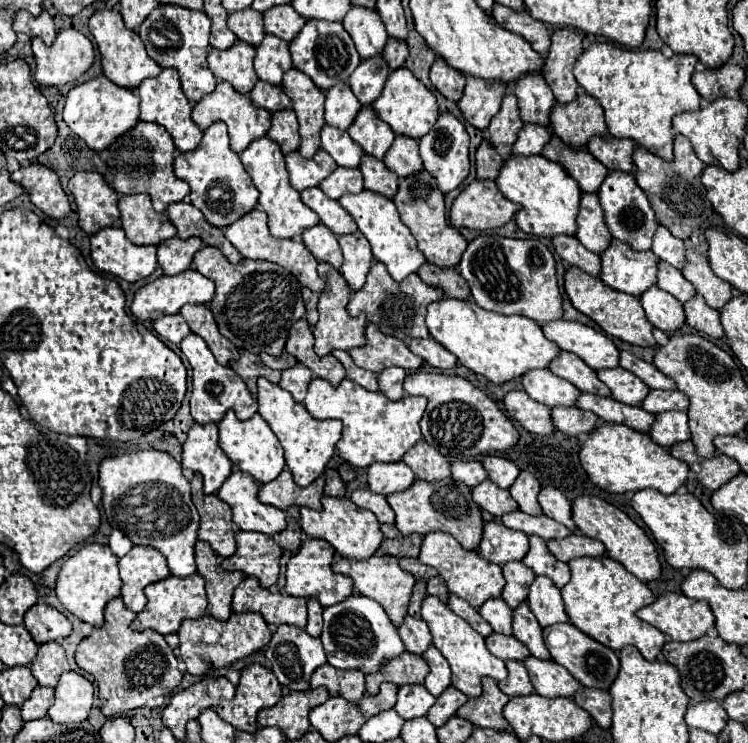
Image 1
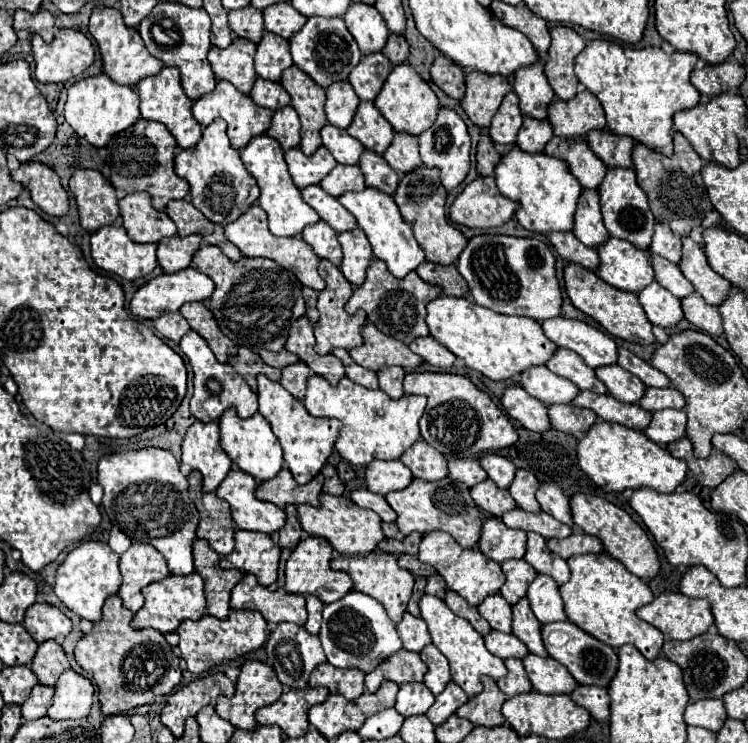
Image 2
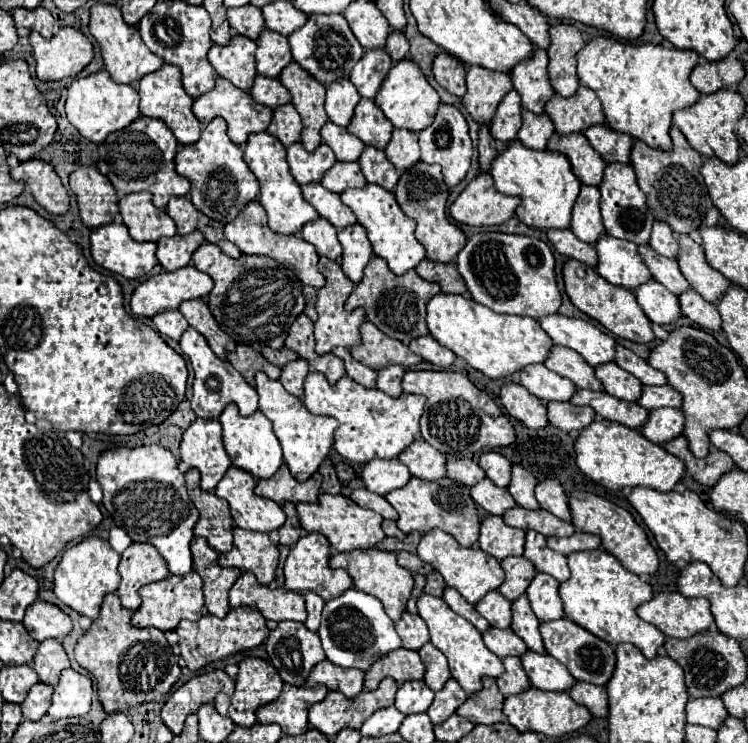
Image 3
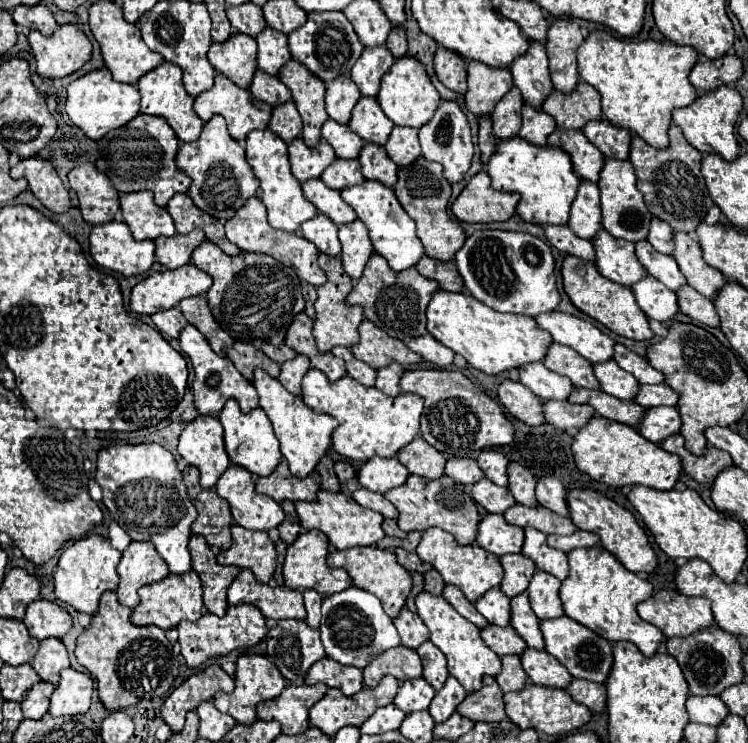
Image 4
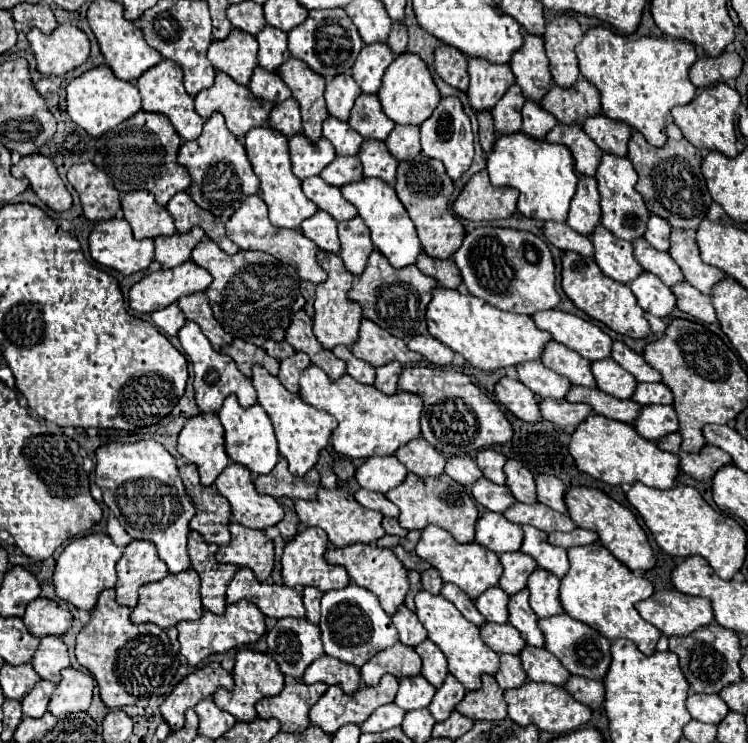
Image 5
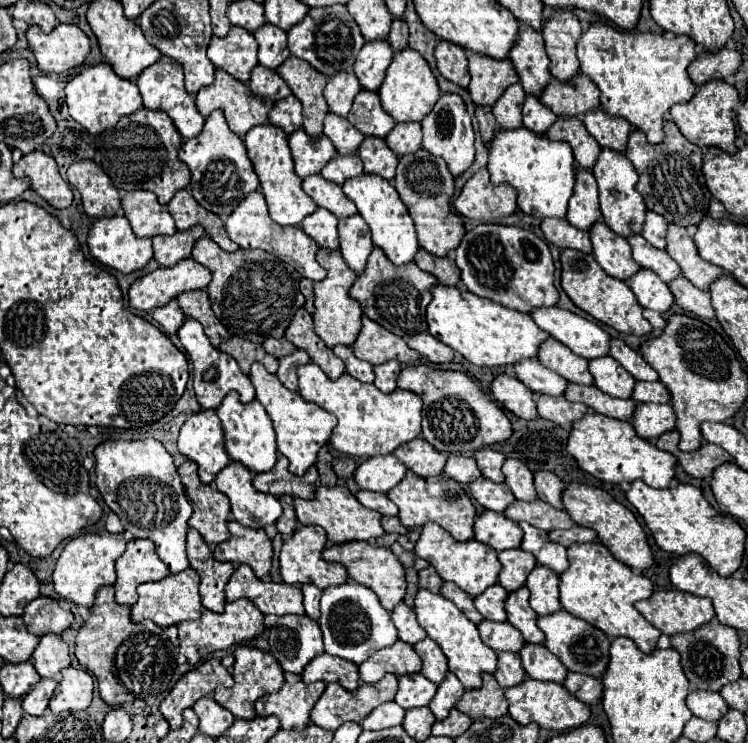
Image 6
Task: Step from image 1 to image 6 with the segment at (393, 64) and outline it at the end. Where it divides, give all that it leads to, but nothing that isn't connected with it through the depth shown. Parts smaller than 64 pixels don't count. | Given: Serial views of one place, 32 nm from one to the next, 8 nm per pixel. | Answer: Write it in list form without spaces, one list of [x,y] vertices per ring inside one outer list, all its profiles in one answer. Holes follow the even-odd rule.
[[[392,20],[392,30],[388,34],[388,42],[394,50],[402,50],[408,46],[408,24],[406,24],[406,20]]]

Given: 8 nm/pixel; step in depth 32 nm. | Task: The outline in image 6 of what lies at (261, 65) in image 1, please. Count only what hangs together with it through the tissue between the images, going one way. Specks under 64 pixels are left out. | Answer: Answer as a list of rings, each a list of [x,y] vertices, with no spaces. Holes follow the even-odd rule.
[[[266,22],[256,30],[254,38],[258,42],[258,62],[270,70],[276,70],[290,56],[286,46],[286,32],[282,28]]]

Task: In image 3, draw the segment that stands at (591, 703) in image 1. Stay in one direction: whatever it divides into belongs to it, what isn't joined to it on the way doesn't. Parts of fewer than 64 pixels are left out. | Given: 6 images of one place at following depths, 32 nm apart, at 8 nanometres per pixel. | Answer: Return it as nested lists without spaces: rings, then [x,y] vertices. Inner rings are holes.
[[[576,682],[572,686],[572,692],[568,692],[570,698],[576,704],[586,706],[594,716],[606,716],[608,712],[608,696],[606,696],[606,688],[604,686],[592,686],[586,682]]]

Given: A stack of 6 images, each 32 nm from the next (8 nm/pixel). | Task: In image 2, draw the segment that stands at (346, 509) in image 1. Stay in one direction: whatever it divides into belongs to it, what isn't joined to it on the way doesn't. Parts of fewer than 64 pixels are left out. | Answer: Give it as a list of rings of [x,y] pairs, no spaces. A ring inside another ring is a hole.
[[[322,494],[320,496],[320,506],[308,506],[308,504],[300,504],[298,508],[298,518],[302,528],[308,534],[316,534],[316,536],[324,536],[334,550],[338,550],[340,554],[368,554],[372,550],[376,550],[376,544],[380,540],[384,540],[384,532],[380,528],[382,520],[380,516],[376,516],[376,512],[372,510],[364,510],[360,506],[356,506],[350,498],[346,496],[328,496]]]

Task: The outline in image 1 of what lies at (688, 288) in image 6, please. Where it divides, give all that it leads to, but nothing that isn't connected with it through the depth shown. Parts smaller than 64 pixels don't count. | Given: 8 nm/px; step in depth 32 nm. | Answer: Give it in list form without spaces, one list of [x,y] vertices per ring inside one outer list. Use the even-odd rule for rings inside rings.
[[[694,296],[692,300],[688,300],[688,304],[684,304],[684,312],[686,312],[686,322],[696,328],[698,332],[702,332],[708,338],[722,338],[724,330],[720,324],[720,312],[710,308],[702,296]]]

